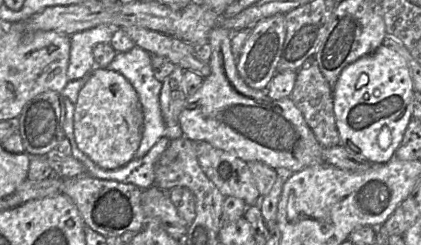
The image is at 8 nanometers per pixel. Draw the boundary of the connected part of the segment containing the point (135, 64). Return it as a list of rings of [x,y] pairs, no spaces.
[[[135,45],[130,51],[117,53],[115,58],[106,68],[123,75],[136,90],[144,115],[144,129],[142,140],[136,151],[135,157],[144,157],[149,150],[161,139],[165,137],[166,125],[162,117],[160,108],[160,93],[162,82],[158,81],[152,69],[152,55],[146,50]]]

